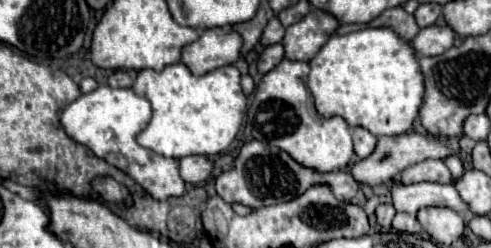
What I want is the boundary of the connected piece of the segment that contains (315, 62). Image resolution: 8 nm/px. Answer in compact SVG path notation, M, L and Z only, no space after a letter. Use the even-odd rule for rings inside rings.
M386 27L332 35L310 61L308 87L322 117L342 117L350 127L364 127L376 137L406 133L424 97L422 73L412 47Z

